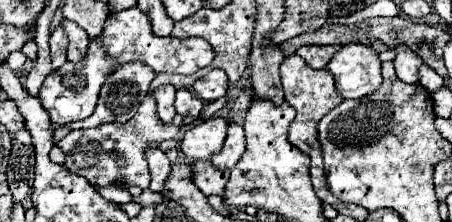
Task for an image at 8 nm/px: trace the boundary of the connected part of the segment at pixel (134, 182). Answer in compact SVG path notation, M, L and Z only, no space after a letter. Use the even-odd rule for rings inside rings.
M148 94L140 106L134 118L128 122L112 122L112 124L100 124L90 130L72 130L68 136L58 140L56 144L64 148L66 154L66 168L78 176L84 176L90 180L90 184L98 188L106 186L118 186L118 180L122 180L122 188L150 186L150 170L146 160L146 150L152 146L160 146L162 140L170 140L178 136L180 128L174 128L172 124L166 126L158 120L156 114L156 100L152 94ZM118 158L124 158L124 166L118 166Z

